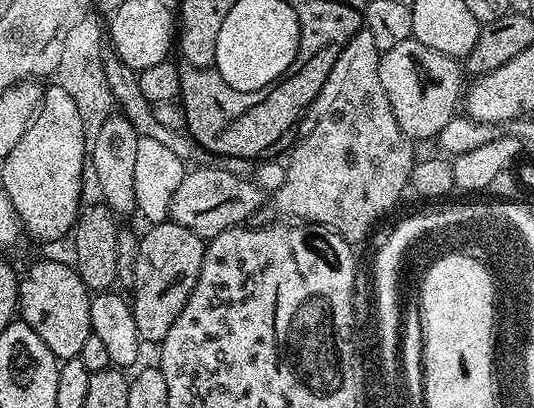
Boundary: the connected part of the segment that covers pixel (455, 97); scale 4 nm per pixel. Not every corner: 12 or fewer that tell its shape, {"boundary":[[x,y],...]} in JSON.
{"boundary":[[412,39],[382,53],[381,87],[409,139],[438,138],[460,62]]}

